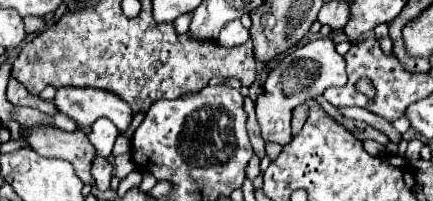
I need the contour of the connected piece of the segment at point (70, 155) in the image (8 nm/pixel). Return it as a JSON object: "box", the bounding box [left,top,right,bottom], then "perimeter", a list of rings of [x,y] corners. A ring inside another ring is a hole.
{"box":[25,126,95,184],"perimeter":[[[43,126],[43,130],[27,130],[25,140],[43,158],[61,158],[73,164],[77,176],[85,184],[95,184],[91,178],[91,162],[95,158],[95,148],[91,146],[83,130],[65,132],[57,126]]]}

